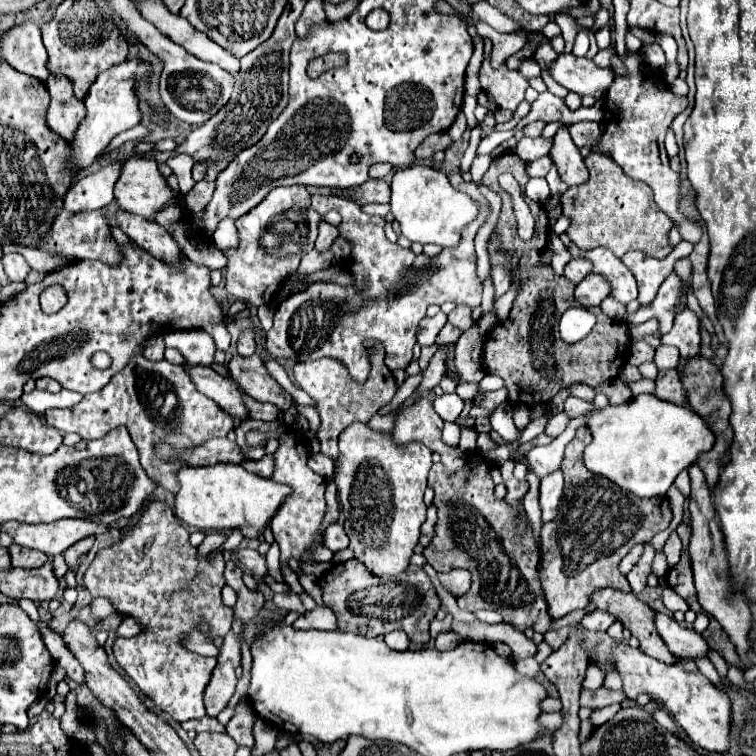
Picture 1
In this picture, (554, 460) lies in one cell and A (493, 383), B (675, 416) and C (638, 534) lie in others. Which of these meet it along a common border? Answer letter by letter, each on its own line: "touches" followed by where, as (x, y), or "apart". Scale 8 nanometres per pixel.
A: apart
B: touches (579, 416)
C: touches (568, 443)

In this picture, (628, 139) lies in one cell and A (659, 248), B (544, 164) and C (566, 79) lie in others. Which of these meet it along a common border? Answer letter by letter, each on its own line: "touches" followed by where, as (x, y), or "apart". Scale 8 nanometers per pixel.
A: touches (643, 183)
B: apart
C: touches (609, 86)

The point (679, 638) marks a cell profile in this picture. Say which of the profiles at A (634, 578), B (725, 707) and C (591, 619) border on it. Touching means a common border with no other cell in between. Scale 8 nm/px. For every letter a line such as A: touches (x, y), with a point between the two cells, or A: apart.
A: apart
B: touches (688, 658)
C: apart

